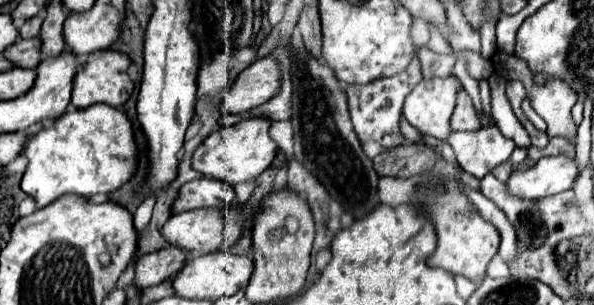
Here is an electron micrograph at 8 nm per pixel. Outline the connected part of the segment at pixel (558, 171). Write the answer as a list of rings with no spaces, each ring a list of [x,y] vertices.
[[[544,156],[532,168],[516,170],[506,182],[510,196],[518,200],[540,200],[570,190],[576,178],[576,162],[568,156]]]

